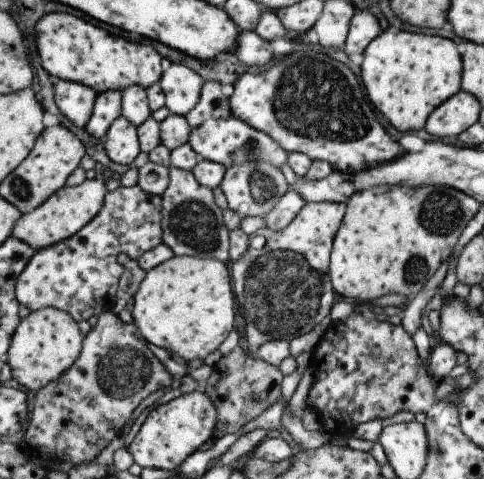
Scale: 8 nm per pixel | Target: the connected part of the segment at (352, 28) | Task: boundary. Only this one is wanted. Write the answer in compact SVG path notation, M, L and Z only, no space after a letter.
M368 10L357 11L349 21L348 33L345 42L340 49L351 56L351 54L362 54L365 47L379 34L377 19Z

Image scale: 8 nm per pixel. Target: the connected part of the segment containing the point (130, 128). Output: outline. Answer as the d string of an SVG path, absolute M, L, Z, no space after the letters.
M119 115L101 140L106 155L118 165L131 164L140 152L136 127Z

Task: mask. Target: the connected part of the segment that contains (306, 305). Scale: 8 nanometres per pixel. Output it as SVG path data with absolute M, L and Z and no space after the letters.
M307 201L302 207L301 210L297 213L297 216L285 226L285 228L277 229L272 231L269 227L262 229L257 229L252 232L248 237L248 247L244 252L244 255L241 258L238 258L236 261L231 262L231 276L230 283L231 288L237 302L240 314L243 317L245 323L245 340L247 340L249 354L252 356L257 352L257 349L264 343L269 342L275 339L285 339L289 341L292 338L307 334L313 326L317 326L331 310L333 305L333 287L329 282L328 275L328 256L330 253L330 248L332 245L333 237L341 224L345 210L345 203L330 203L327 201Z

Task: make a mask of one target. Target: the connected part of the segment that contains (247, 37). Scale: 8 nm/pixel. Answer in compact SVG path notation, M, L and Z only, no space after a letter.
M241 31L231 54L243 64L265 66L273 58L273 51L269 43L270 41L263 40L255 31Z

